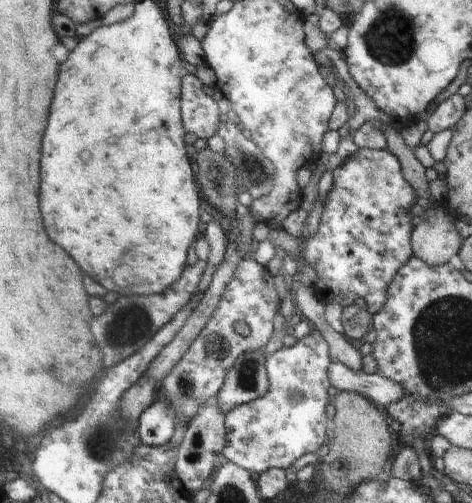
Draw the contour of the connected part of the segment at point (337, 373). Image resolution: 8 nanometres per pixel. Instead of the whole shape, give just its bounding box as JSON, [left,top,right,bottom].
[328,362,404,407]

